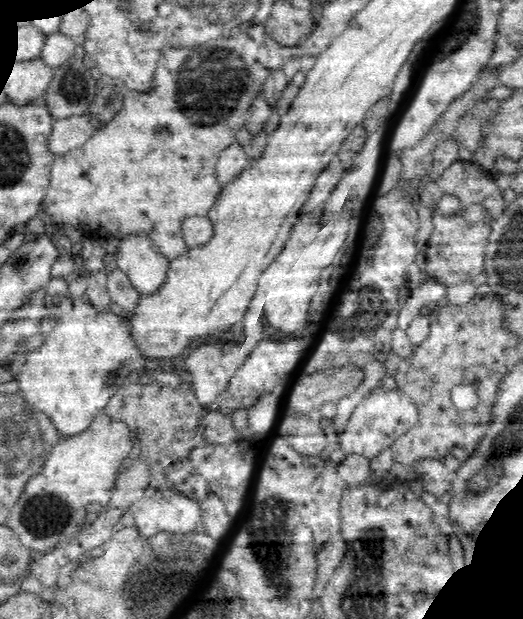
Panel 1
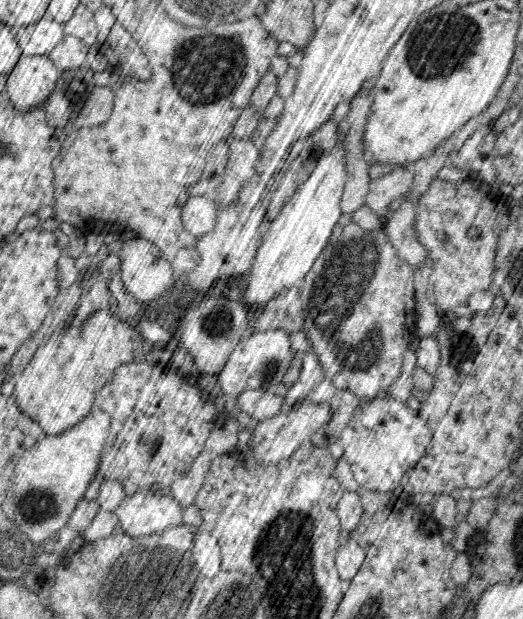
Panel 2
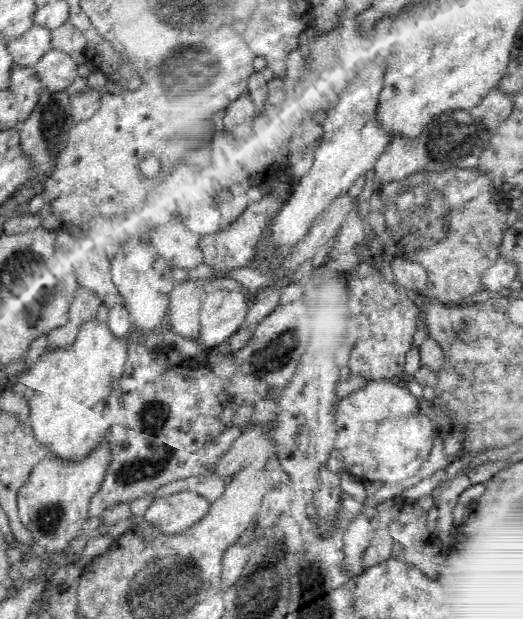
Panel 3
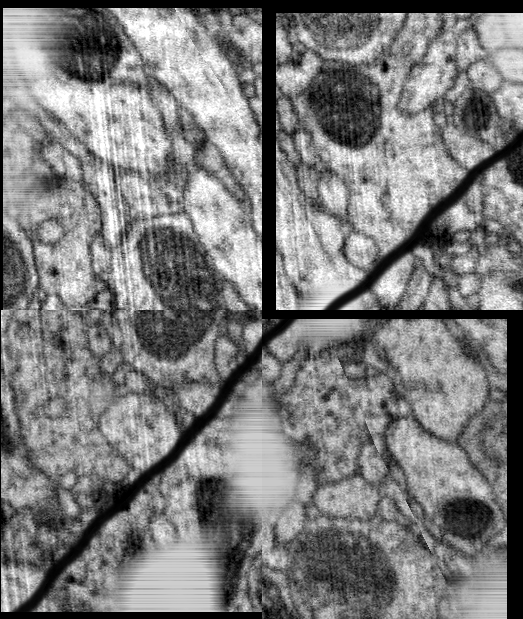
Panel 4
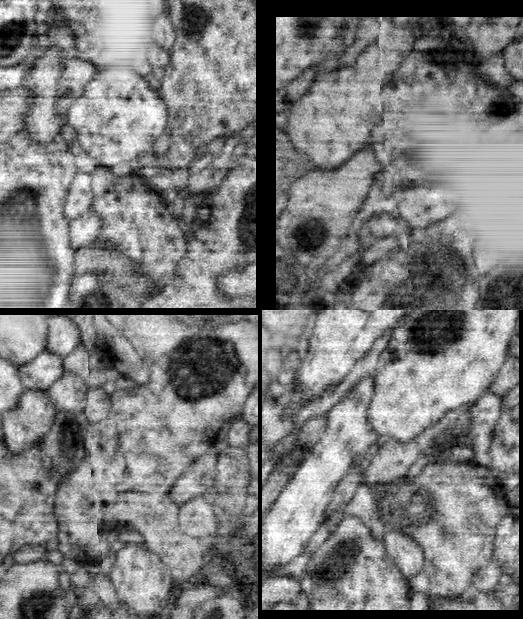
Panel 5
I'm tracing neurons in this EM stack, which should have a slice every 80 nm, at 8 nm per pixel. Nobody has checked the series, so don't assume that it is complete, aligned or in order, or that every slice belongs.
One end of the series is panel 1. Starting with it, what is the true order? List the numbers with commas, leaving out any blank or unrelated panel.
1, 4, 2, 5, 3

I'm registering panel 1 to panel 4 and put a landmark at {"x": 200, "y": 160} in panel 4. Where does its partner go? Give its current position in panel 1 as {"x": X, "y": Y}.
{"x": 332, "y": 184}

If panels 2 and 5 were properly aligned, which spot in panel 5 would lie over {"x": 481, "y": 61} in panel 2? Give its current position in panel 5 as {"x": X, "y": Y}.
{"x": 476, "y": 345}

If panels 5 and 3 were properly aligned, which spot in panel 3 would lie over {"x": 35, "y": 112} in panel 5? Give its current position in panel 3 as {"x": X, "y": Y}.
{"x": 299, "y": 429}

